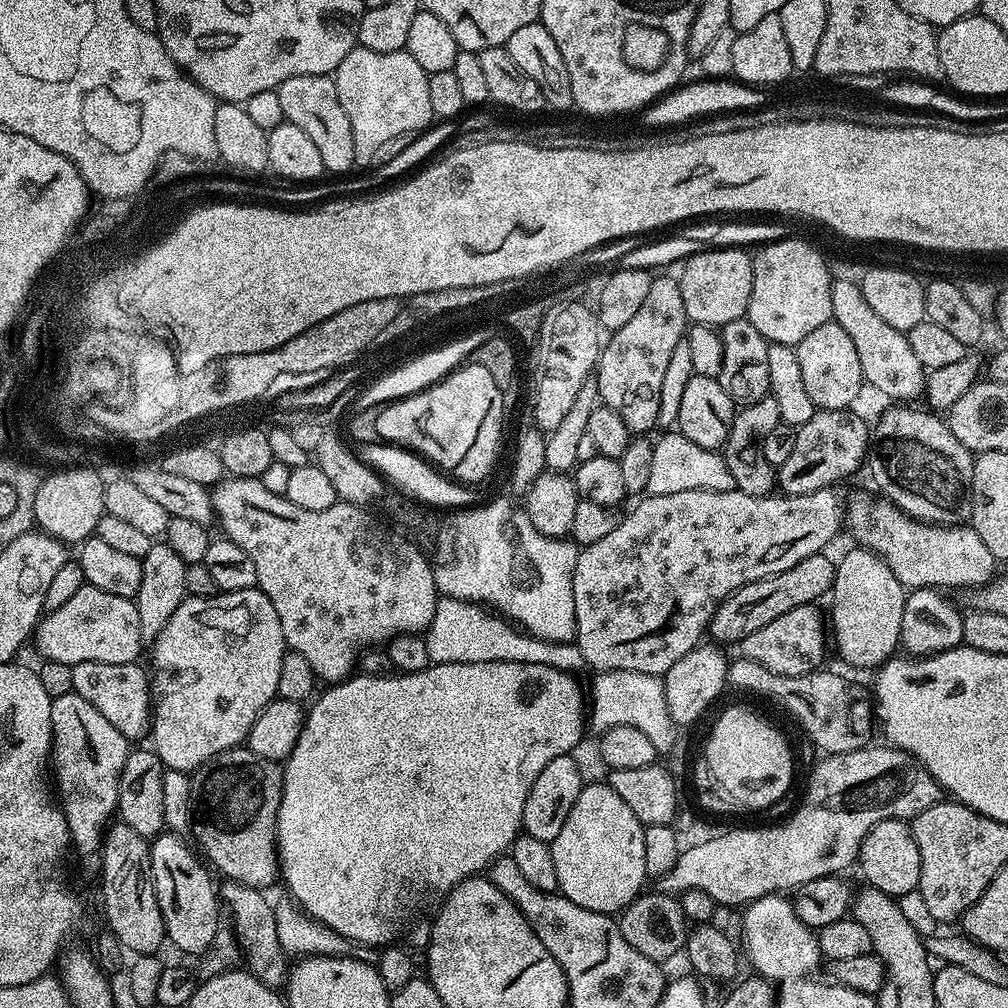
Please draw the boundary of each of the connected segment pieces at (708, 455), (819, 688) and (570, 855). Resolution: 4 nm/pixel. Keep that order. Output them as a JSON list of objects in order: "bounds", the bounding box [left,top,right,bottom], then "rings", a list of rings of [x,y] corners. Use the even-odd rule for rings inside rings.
[{"bounds":[647,430,737,496],"rings":[[[668,430],[663,433],[664,437],[653,443],[654,459],[650,461],[650,482],[648,483],[647,495],[661,496],[662,494],[679,494],[682,490],[710,490],[711,492],[734,492],[737,491],[734,474],[726,466],[723,455],[711,448],[697,446],[690,442],[678,430]]]},{"bounds":[727,658,874,756],"rings":[[[736,658],[729,663],[727,683],[736,688],[741,688],[744,692],[757,692],[760,696],[769,696],[776,704],[781,704],[798,723],[804,727],[806,735],[812,739],[812,744],[816,748],[821,748],[821,753],[837,756],[846,754],[850,750],[858,750],[869,743],[868,735],[874,732],[874,704],[870,699],[870,692],[860,684],[855,684],[852,680],[847,680],[844,676],[839,676],[836,672],[824,672],[817,670],[807,672],[801,676],[783,676],[768,672],[766,666],[758,666],[758,662],[750,662],[743,658]]]},{"bounds":[550,783,649,914],"rings":[[[585,783],[584,789],[578,794],[578,802],[570,806],[570,814],[566,814],[566,822],[562,822],[562,830],[558,830],[558,838],[554,838],[550,845],[560,895],[595,912],[616,914],[627,908],[631,900],[641,895],[643,888],[640,887],[649,879],[644,856],[644,829],[645,825],[641,824],[634,810],[630,810],[630,806],[626,806],[626,802],[614,794],[608,783]]]}]

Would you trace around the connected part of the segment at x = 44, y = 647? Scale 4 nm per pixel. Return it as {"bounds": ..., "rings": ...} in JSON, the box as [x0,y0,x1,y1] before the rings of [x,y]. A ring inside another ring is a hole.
{"bounds":[34,584,142,664],"rings":[[[85,584],[62,606],[41,619],[34,633],[34,644],[35,640],[36,648],[44,660],[63,664],[135,664],[141,659],[142,641],[135,603],[118,594],[106,594],[106,590],[98,590],[89,584]]]}

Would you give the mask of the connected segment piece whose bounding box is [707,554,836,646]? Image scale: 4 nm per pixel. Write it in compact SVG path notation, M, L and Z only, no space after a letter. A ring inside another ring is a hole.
M817 554L810 558L802 558L790 570L782 570L773 576L767 576L761 580L750 582L738 590L734 590L716 608L712 621L708 624L707 635L713 636L715 643L739 645L746 634L754 634L766 622L774 622L781 614L794 610L794 606L806 606L816 604L819 596L827 597L832 591L832 583L836 577L836 564L828 557L828 554Z

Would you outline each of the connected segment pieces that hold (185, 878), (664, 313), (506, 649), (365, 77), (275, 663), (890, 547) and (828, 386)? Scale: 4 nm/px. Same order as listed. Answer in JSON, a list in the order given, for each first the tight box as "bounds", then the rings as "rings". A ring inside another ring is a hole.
[{"bounds":[151,830,222,958],"rings":[[[168,830],[151,841],[152,881],[158,894],[158,906],[162,910],[167,943],[188,956],[200,958],[221,930],[222,904],[218,899],[217,885],[212,885],[213,873],[209,865],[197,855],[193,845],[188,845],[184,839],[183,835]]]},{"bounds":[594,275,690,434],"rings":[[[657,275],[650,282],[646,302],[618,331],[607,337],[600,349],[600,362],[594,379],[602,404],[622,418],[632,434],[648,434],[657,427],[658,394],[662,394],[662,378],[670,363],[674,346],[685,339],[690,327],[686,306],[682,303],[680,281],[675,275]]]},{"bounds":[424,596,581,670],"rings":[[[440,596],[434,618],[424,636],[432,664],[473,664],[474,662],[526,662],[551,668],[576,670],[581,667],[580,649],[575,643],[550,642],[513,626],[505,617],[493,614],[487,607],[466,600]]]},{"bounds":[334,46,433,166],"rings":[[[359,46],[352,48],[334,73],[338,102],[350,118],[350,134],[354,134],[354,158],[363,166],[375,158],[391,140],[407,132],[420,134],[433,123],[430,110],[430,82],[428,73],[414,62],[407,50],[378,54]]]},{"bounds":[150,588,286,773],"rings":[[[247,588],[246,590],[234,590],[233,592],[218,591],[215,596],[198,597],[189,595],[170,614],[170,622],[158,634],[158,638],[150,646],[152,652],[152,664],[157,668],[150,676],[150,691],[154,697],[152,706],[152,726],[150,729],[150,747],[158,754],[158,758],[164,763],[165,769],[173,768],[179,772],[193,773],[202,767],[210,758],[214,758],[219,752],[225,752],[231,748],[243,745],[248,738],[248,731],[254,726],[258,714],[269,702],[277,699],[278,674],[282,671],[282,658],[286,651],[284,635],[282,634],[282,622],[278,622],[278,613],[274,610],[274,602],[266,598],[266,594],[259,588]]]},{"bounds":[846,492,998,590],"rings":[[[860,492],[857,496],[847,497],[846,528],[852,531],[852,536],[856,539],[853,541],[859,547],[869,548],[878,558],[882,558],[882,562],[886,562],[886,566],[890,566],[894,578],[898,578],[898,582],[903,584],[905,589],[952,590],[948,588],[964,588],[963,590],[971,590],[990,583],[997,575],[998,561],[994,558],[994,554],[990,554],[990,550],[986,550],[982,538],[978,538],[978,534],[970,526],[924,524],[921,520],[915,520],[912,516],[908,516],[900,508],[894,507],[887,500],[872,496]]]},{"bounds":[795,320,864,412],"rings":[[[827,320],[818,326],[818,330],[806,334],[806,338],[795,345],[795,349],[803,385],[815,407],[826,412],[847,409],[851,405],[848,403],[862,389],[864,375],[862,366],[858,363],[858,353],[854,350],[854,341],[846,335],[846,330],[842,330],[842,326],[838,326],[835,320]]]}]

